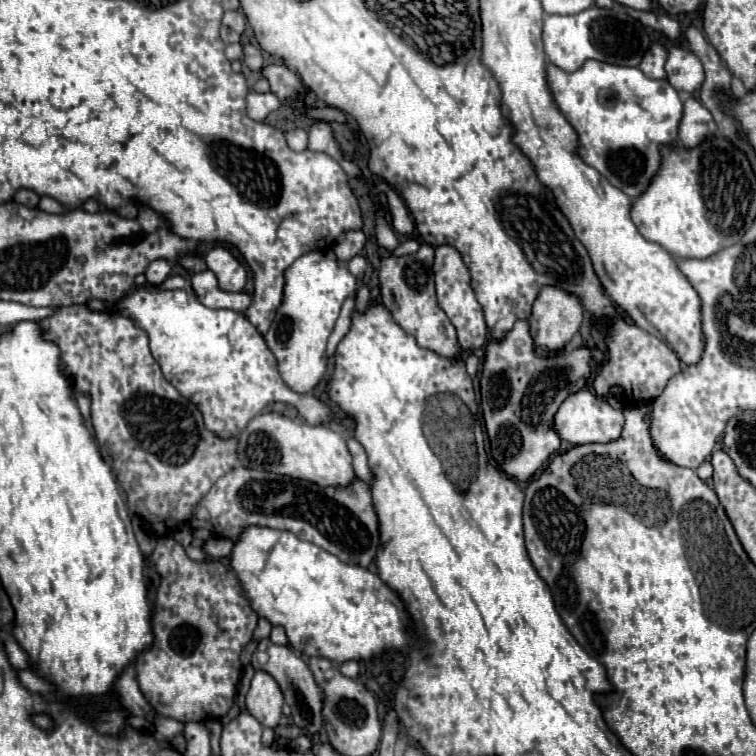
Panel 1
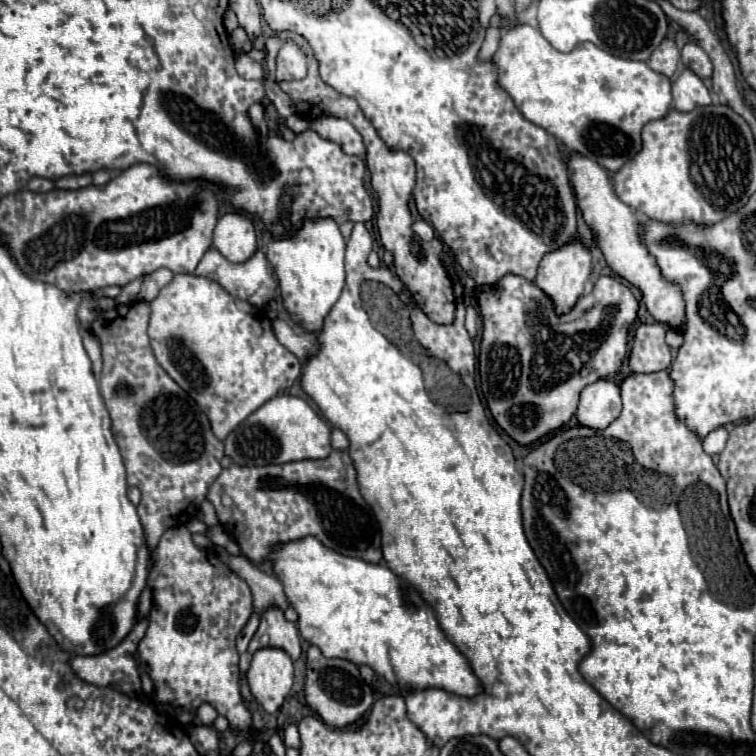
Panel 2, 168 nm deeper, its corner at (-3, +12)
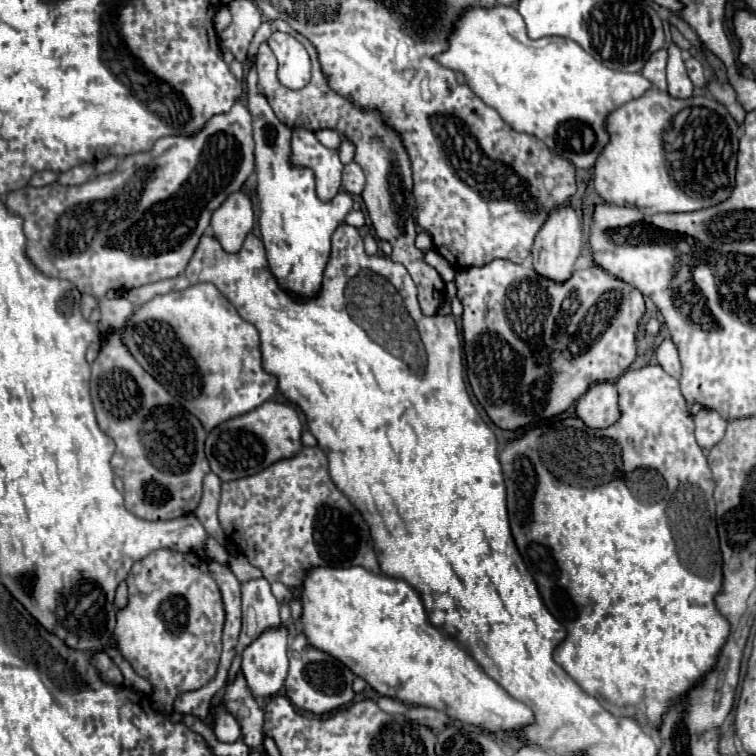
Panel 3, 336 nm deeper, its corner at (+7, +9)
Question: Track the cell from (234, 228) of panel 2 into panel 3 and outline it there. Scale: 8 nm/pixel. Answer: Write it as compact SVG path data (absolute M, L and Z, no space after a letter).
M236 191L212 213L210 229L226 253L238 253L252 225L252 201L242 191Z

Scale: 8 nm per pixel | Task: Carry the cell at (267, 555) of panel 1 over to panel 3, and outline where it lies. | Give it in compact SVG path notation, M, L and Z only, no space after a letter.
M310 567L304 577L300 603L300 623L308 643L342 661L380 695L398 697L402 703L434 707L462 723L478 725L494 733L520 729L534 721L532 711L524 703L512 699L496 681L492 681L452 637L442 637L442 631L432 627L420 595L406 581L376 575L364 567Z

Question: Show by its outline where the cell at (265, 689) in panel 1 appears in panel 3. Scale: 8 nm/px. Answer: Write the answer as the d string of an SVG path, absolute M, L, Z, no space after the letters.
M284 627L264 631L242 653L242 675L254 697L274 697L288 673L288 631Z

